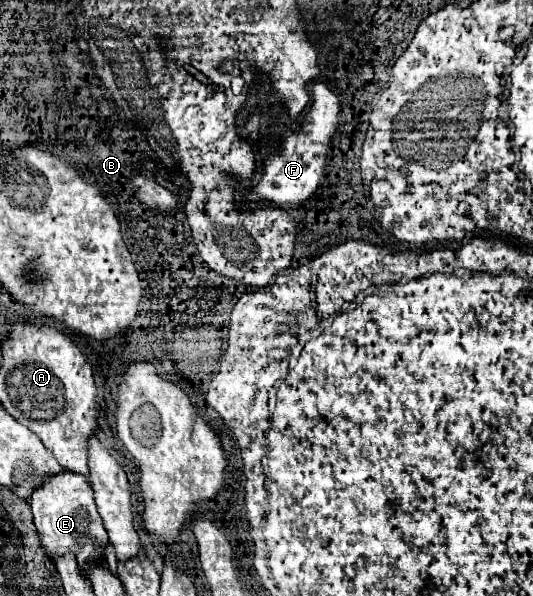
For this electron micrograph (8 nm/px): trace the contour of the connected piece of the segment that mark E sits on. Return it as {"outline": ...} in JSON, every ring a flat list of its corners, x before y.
{"outline":[[62,470,58,474,52,474,50,478,44,478,44,482,32,492,30,506,42,548,48,556,66,554,68,550,72,550,76,552,80,568,86,562,94,562,100,558,100,554,86,554,86,552,104,552,108,534,96,510,92,498,92,486,82,474,72,470]]}

